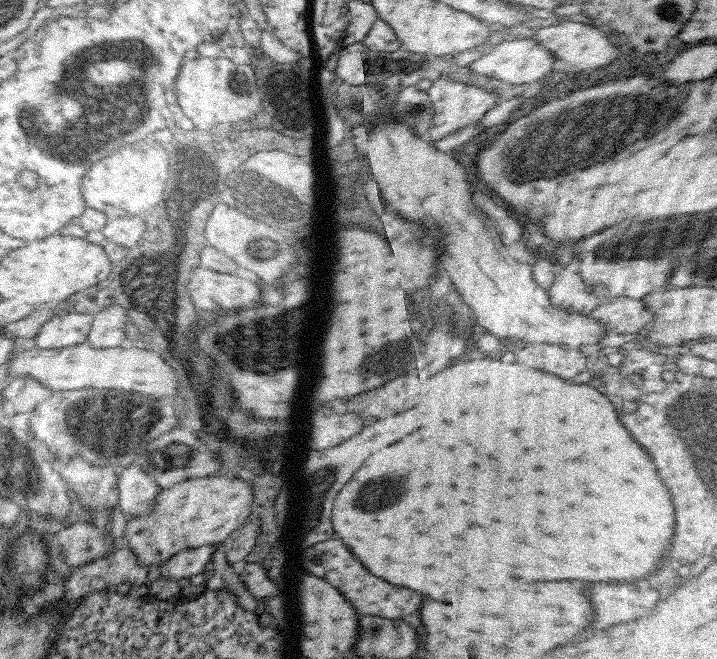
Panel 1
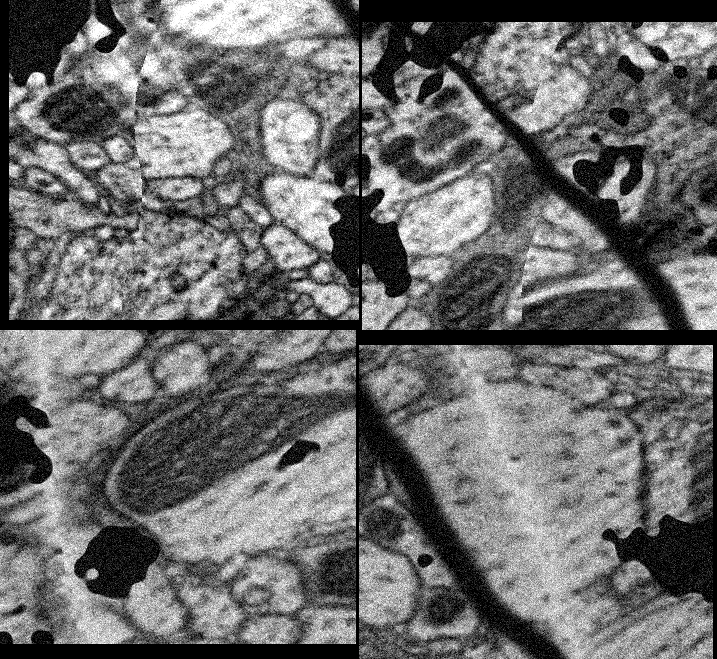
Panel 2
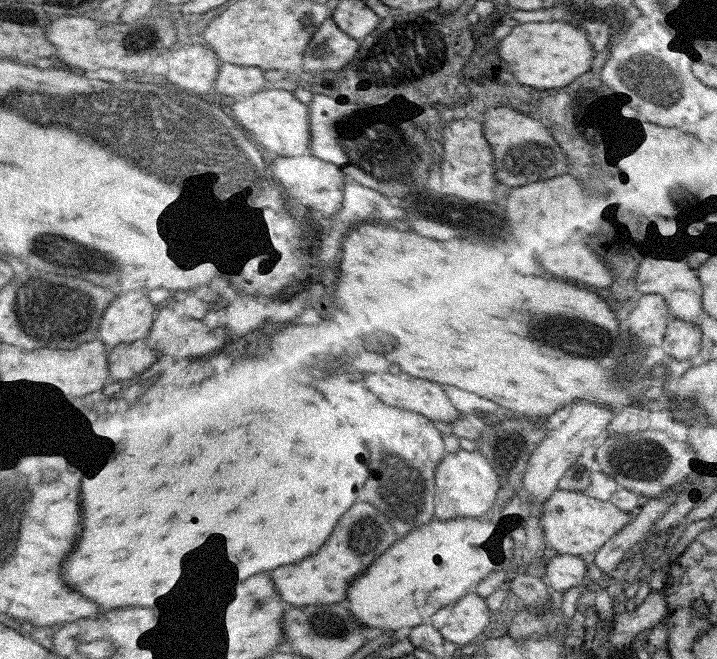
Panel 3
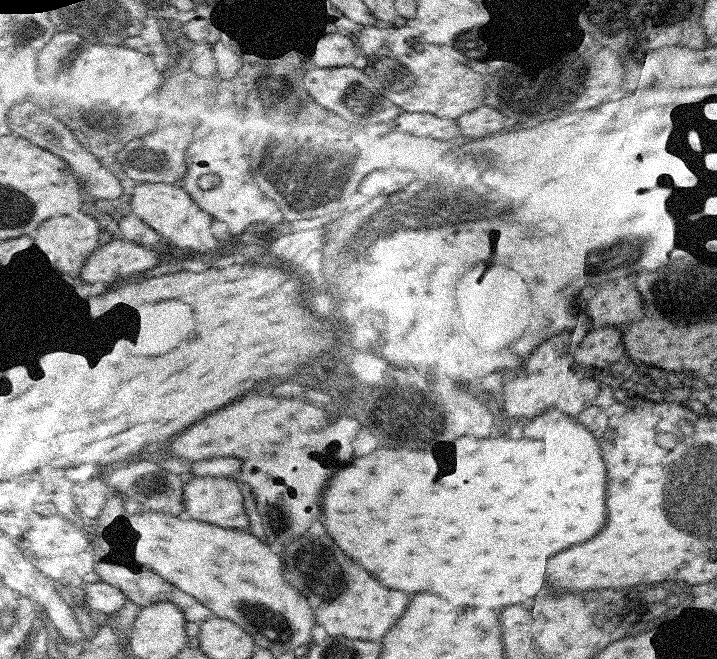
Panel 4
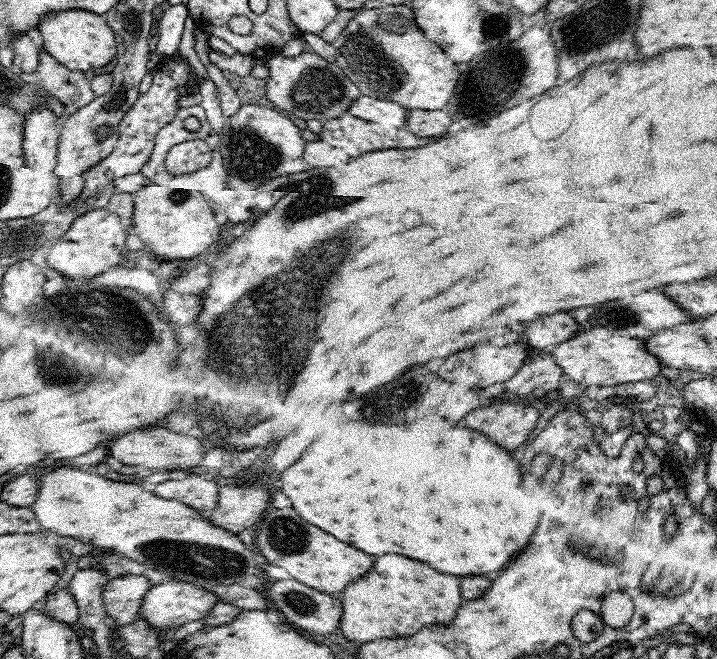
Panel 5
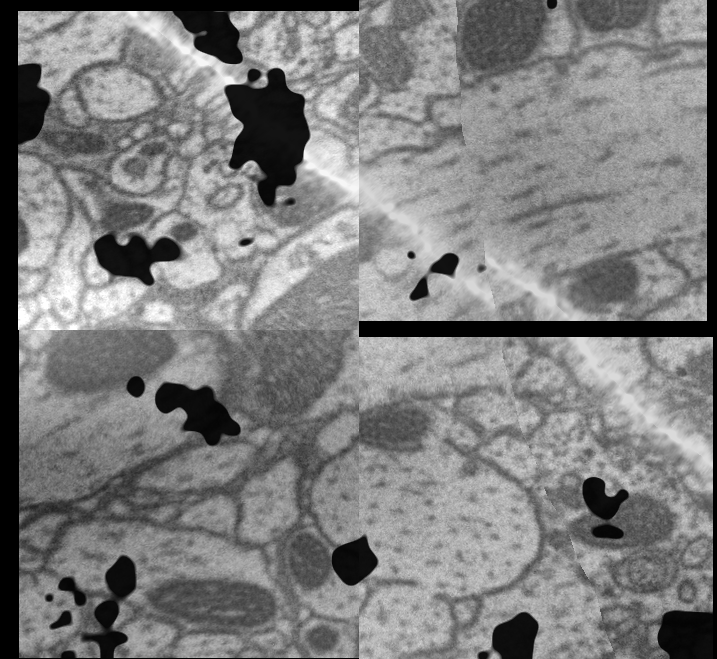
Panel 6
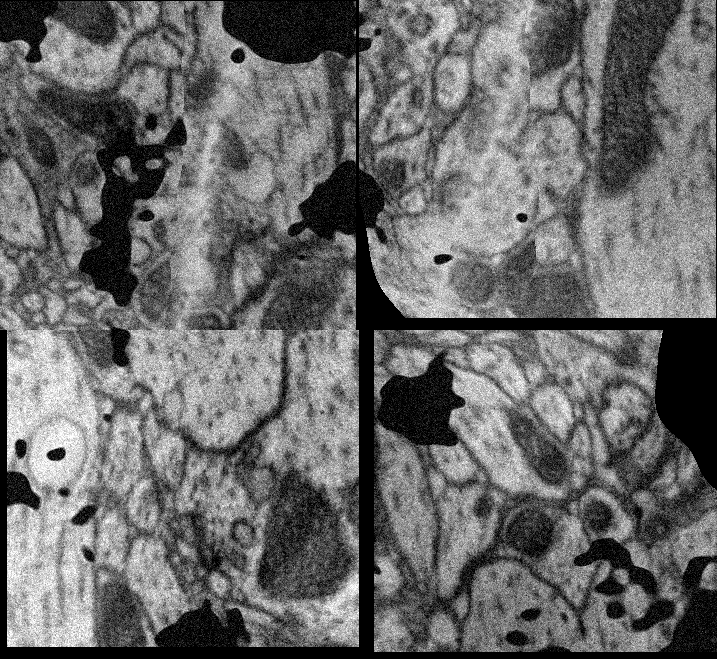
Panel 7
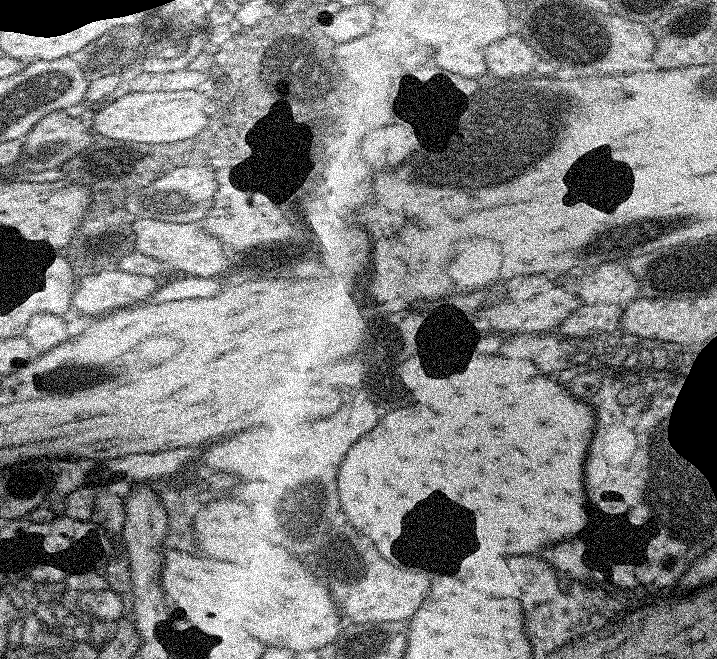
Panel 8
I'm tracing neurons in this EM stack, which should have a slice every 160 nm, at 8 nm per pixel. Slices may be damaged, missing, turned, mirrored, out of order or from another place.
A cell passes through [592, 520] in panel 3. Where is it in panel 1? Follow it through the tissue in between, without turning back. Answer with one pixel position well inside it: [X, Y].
[210, 511]

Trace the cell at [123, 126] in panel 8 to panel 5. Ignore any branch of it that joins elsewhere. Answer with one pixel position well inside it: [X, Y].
[81, 40]

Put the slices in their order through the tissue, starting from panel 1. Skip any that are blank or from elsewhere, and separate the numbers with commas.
1, 2, 3, 8, 4, 7, 6, 5

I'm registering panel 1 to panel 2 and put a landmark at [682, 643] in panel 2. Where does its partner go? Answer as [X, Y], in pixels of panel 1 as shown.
[715, 634]

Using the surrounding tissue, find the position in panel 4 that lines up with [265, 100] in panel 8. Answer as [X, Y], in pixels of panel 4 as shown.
[251, 105]

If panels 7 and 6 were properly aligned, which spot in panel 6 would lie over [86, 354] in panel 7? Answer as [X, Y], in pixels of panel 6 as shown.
[406, 403]

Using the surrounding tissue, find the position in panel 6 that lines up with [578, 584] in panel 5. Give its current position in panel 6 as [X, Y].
[558, 605]

